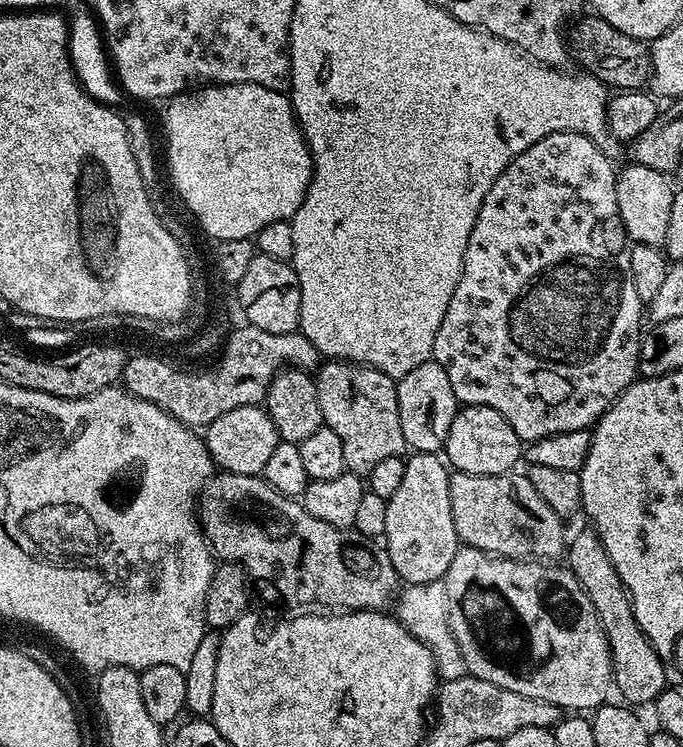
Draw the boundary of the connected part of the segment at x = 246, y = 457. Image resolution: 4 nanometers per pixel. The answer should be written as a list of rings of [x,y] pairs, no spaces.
[[[243,404],[234,410],[226,410],[222,418],[214,418],[214,422],[207,425],[202,439],[208,446],[213,465],[239,476],[260,476],[266,461],[274,455],[274,446],[281,441],[268,409],[260,404]]]

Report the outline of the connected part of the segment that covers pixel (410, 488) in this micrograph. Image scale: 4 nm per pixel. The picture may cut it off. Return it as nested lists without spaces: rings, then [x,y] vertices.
[[[431,452],[409,455],[404,465],[406,475],[386,506],[383,547],[388,549],[396,575],[405,585],[443,580],[458,547],[454,514],[450,514],[449,469],[439,455]]]

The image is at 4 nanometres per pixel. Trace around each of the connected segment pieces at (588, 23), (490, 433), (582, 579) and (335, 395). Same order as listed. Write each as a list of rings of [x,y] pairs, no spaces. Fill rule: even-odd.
[[[595,14],[581,15],[567,29],[566,39],[568,41],[568,51],[571,57],[584,67],[581,69],[609,89],[640,90],[649,83],[652,75],[652,53],[649,45],[638,38],[630,38],[630,34],[622,34],[622,30],[614,30],[614,26],[610,26],[610,22],[606,22],[600,16]]]
[[[470,404],[461,407],[454,422],[450,422],[450,434],[443,451],[448,452],[447,463],[457,472],[502,476],[511,473],[515,469],[512,467],[522,460],[522,441],[514,426],[510,426],[510,422],[506,422],[506,418],[498,414],[498,410],[490,406]]]
[[[587,530],[581,536],[571,537],[566,548],[566,564],[578,578],[578,582],[586,590],[590,602],[594,602],[594,610],[602,622],[602,630],[606,630],[606,638],[612,655],[612,682],[615,691],[620,691],[619,699],[625,705],[651,705],[664,691],[666,678],[666,662],[654,650],[652,643],[642,634],[632,609],[632,600],[624,588],[614,562],[610,560],[600,537],[595,531]]]
[[[334,359],[321,363],[314,379],[324,427],[338,434],[346,457],[347,471],[364,478],[385,458],[405,455],[402,422],[398,418],[397,381],[377,368],[369,368],[367,364]]]

